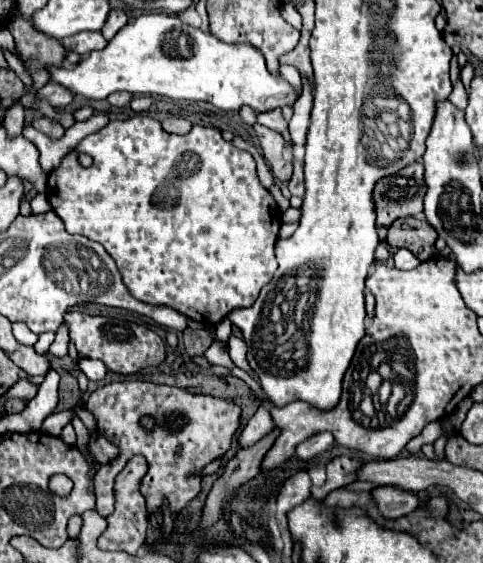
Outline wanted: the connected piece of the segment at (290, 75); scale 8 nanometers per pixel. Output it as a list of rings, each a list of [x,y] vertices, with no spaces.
[[[280,65],[280,75],[282,75],[286,81],[290,81],[292,87],[302,89],[302,83],[300,83],[300,71],[298,71],[296,67],[292,67],[292,65]]]

